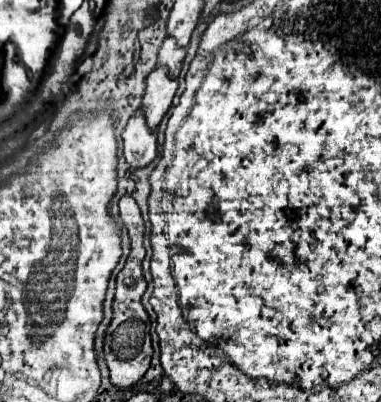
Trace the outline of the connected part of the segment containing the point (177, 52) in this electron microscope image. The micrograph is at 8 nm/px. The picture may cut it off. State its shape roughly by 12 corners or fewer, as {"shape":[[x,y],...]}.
{"shape":[[166,38],[158,52],[158,66],[178,78],[186,48]]}

